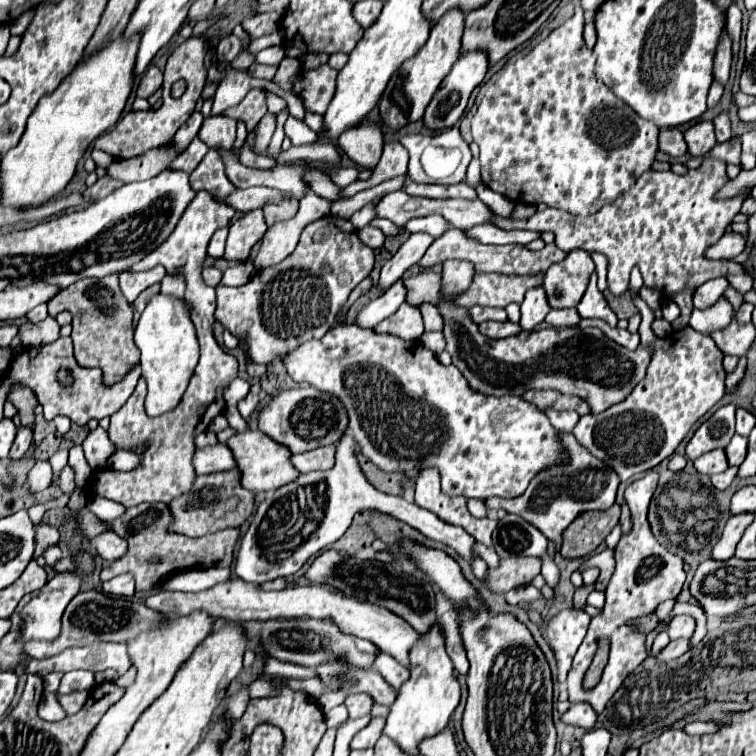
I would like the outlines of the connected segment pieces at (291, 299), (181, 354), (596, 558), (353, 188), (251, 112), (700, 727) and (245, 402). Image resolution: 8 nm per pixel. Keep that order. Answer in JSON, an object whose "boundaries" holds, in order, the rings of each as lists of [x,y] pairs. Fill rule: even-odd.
{"boundaries":[[[[319,218],[305,226],[297,248],[283,262],[259,270],[245,286],[217,286],[215,318],[235,336],[247,338],[253,362],[269,364],[297,350],[303,342],[325,336],[351,290],[373,270],[373,262],[375,250],[367,250],[359,242],[349,220]]],[[[161,292],[155,294],[135,326],[135,344],[141,350],[143,378],[149,388],[145,410],[151,416],[165,414],[179,404],[199,360],[199,342],[195,338],[195,326],[191,324],[189,302],[185,298],[167,296]]],[[[603,550],[603,552],[593,554],[593,556],[589,556],[589,558],[585,558],[585,560],[581,562],[581,570],[583,570],[583,568],[589,568],[589,566],[597,566],[597,568],[601,570],[601,576],[599,576],[599,580],[595,582],[595,588],[597,588],[597,590],[605,590],[605,588],[607,588],[607,582],[609,582],[609,578],[611,578],[611,572],[613,572],[613,568],[615,568],[613,550]]],[[[387,142],[383,146],[383,156],[379,160],[378,165],[373,170],[372,176],[368,180],[357,180],[341,188],[339,196],[341,198],[350,198],[353,194],[361,192],[377,186],[381,182],[387,180],[387,178],[395,178],[395,176],[401,176],[407,172],[407,150],[399,144],[399,142]]],[[[249,90],[249,94],[243,98],[239,106],[233,106],[223,114],[233,116],[235,120],[243,120],[247,124],[247,130],[253,130],[265,112],[267,112],[267,106],[265,106],[263,94],[259,90]]],[[[689,722],[685,726],[687,734],[707,734],[707,732],[715,732],[717,726],[713,722]]],[[[253,384],[249,394],[247,394],[247,398],[243,398],[239,402],[239,412],[241,412],[243,418],[249,418],[257,410],[257,406],[259,406],[259,390],[261,390],[259,384]]]]}

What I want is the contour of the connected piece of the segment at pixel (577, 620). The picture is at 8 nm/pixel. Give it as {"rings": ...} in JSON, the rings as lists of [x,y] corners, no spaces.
{"rings":[[[569,608],[569,610],[561,610],[551,620],[539,624],[545,640],[555,652],[557,666],[559,666],[559,682],[565,682],[567,670],[571,668],[571,660],[585,638],[589,620],[591,616],[583,608]]]}

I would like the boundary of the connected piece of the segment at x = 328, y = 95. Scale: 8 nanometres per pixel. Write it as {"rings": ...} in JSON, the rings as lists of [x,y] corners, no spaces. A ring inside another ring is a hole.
{"rings":[[[323,64],[315,70],[303,70],[295,80],[295,94],[303,100],[305,110],[325,114],[333,94],[335,94],[337,70]],[[301,84],[301,90],[299,90]]]}

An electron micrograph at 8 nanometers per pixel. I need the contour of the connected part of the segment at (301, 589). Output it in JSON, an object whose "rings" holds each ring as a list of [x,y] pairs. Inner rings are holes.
{"rings":[[[233,578],[225,584],[217,584],[203,592],[157,590],[155,594],[147,596],[145,602],[149,608],[161,610],[161,612],[191,614],[191,612],[203,610],[213,618],[225,618],[233,622],[245,622],[245,620],[265,622],[265,620],[279,620],[279,618],[327,618],[329,616],[335,620],[335,624],[343,632],[375,642],[379,650],[383,650],[385,654],[391,654],[407,668],[411,668],[409,650],[421,638],[421,634],[409,622],[403,622],[403,618],[399,618],[397,614],[391,614],[391,610],[383,610],[381,606],[363,602],[355,596],[331,592],[325,586],[295,586],[295,588],[285,588],[281,592],[263,592],[257,586],[243,582],[241,578]]]}

